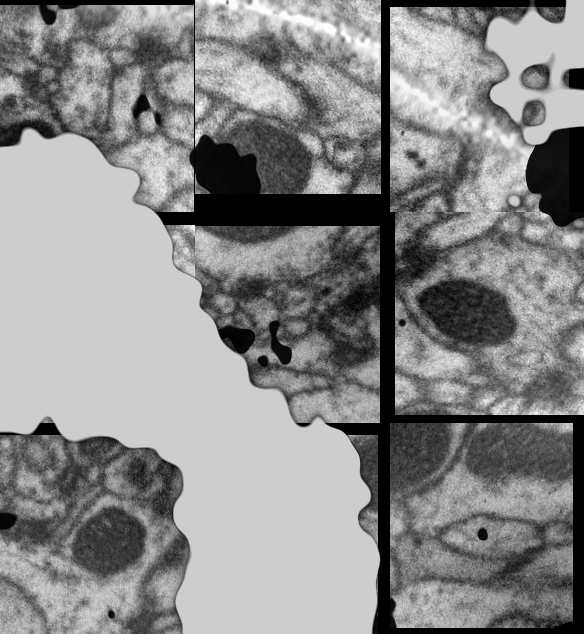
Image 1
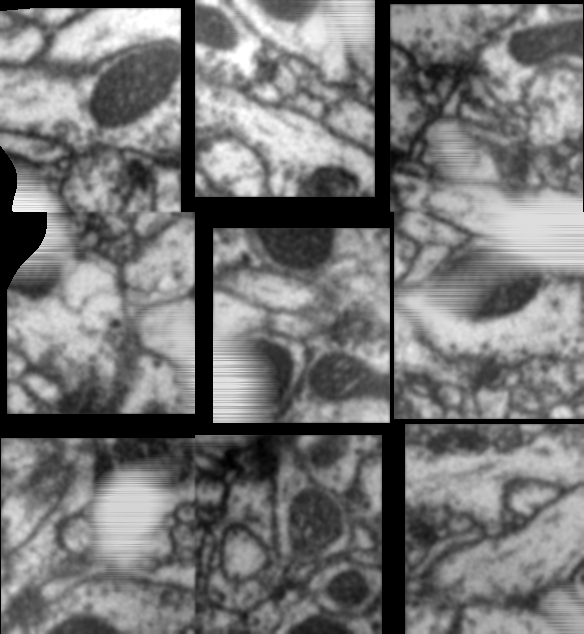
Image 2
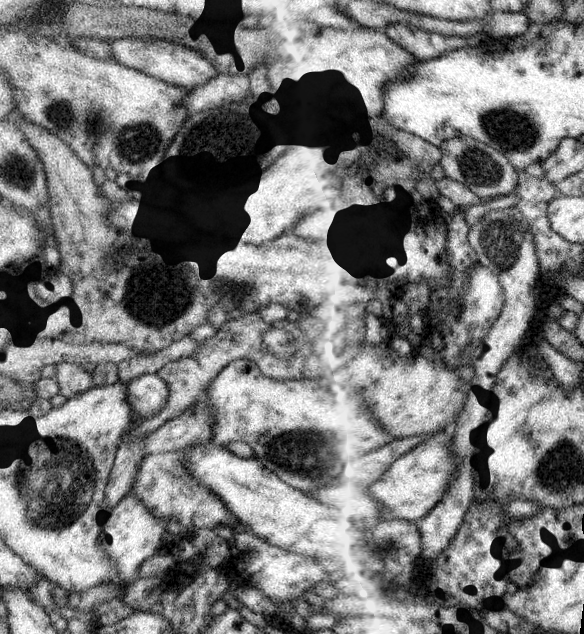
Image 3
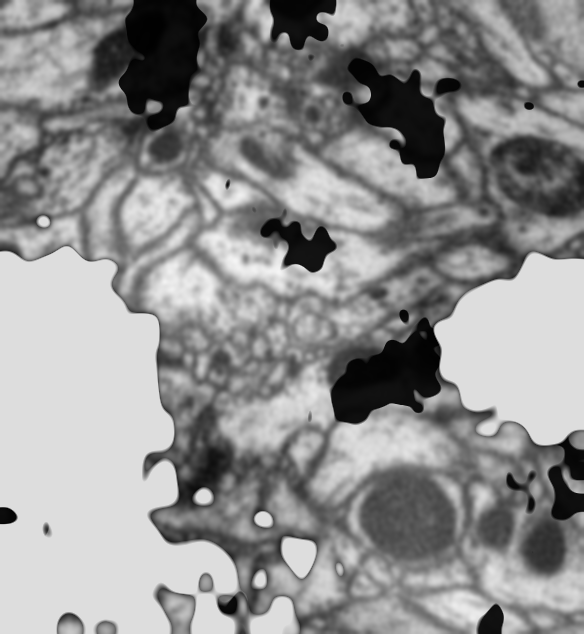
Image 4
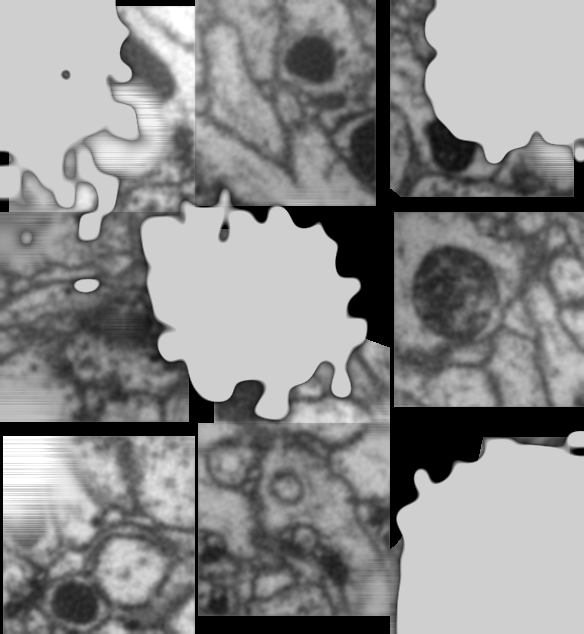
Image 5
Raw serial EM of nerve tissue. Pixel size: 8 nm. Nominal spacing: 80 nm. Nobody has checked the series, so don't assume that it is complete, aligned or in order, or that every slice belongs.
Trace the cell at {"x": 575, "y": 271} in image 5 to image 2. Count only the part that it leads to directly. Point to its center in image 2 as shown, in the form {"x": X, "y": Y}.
{"x": 77, "y": 534}

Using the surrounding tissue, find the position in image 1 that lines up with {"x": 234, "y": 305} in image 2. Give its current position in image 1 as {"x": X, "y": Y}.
{"x": 411, "y": 378}

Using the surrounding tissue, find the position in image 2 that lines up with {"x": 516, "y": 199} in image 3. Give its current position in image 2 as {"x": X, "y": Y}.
{"x": 307, "y": 568}

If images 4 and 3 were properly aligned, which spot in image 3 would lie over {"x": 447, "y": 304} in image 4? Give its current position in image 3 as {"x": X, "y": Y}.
{"x": 160, "y": 346}

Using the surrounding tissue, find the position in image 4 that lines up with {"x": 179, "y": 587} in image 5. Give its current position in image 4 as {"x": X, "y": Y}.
{"x": 111, "y": 233}

